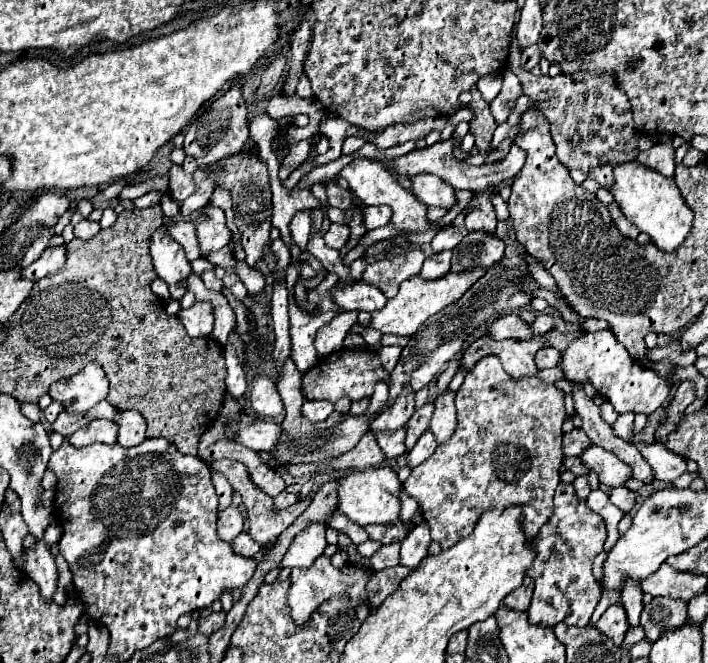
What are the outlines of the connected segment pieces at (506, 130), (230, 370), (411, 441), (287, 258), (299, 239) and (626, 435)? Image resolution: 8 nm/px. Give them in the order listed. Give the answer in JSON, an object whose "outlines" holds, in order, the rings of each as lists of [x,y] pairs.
{"outlines":[[[[507,123],[499,125],[497,131],[495,131],[495,135],[493,135],[493,143],[491,143],[491,147],[499,147],[499,143],[501,143],[503,139],[507,139],[507,137],[515,139],[517,133],[519,133],[519,127],[509,127]]],[[[231,343],[225,345],[225,361],[227,361],[227,391],[231,397],[241,397],[247,391],[247,379],[245,379],[245,371],[241,365],[241,359],[235,351],[235,347]]],[[[427,403],[421,409],[417,409],[413,413],[413,417],[409,419],[409,423],[407,423],[407,439],[405,439],[407,451],[411,451],[411,447],[415,447],[415,443],[417,443],[417,439],[429,429],[431,415],[433,415],[433,405]]],[[[281,238],[272,241],[271,249],[277,257],[277,272],[283,281],[285,281],[285,270],[291,263],[291,253],[289,248],[281,240]]],[[[297,211],[291,219],[289,229],[292,239],[295,239],[299,248],[304,251],[309,240],[309,229],[311,229],[311,211]]],[[[625,413],[625,415],[619,415],[617,421],[611,425],[613,433],[629,443],[635,443],[633,441],[633,415],[631,413]]]]}

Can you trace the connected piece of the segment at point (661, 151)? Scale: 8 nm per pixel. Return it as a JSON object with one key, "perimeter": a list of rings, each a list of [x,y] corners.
{"perimeter":[[[657,143],[649,151],[639,153],[639,163],[659,171],[665,177],[673,177],[675,171],[675,149],[671,143]]]}

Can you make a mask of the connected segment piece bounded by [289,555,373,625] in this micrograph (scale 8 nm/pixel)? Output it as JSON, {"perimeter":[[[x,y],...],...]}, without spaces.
{"perimeter":[[[321,555],[309,569],[293,569],[291,571],[291,589],[289,589],[289,607],[291,607],[293,621],[297,625],[303,625],[323,601],[327,601],[339,593],[349,593],[353,605],[357,605],[359,599],[367,601],[365,585],[371,575],[373,573],[365,573],[365,571],[357,569],[355,565],[345,565],[341,569],[337,569],[331,565],[331,559],[325,555]]]}

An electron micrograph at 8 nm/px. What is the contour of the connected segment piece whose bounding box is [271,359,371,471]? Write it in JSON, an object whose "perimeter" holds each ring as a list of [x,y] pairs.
{"perimeter":[[[287,359],[283,365],[283,375],[279,377],[277,383],[279,395],[283,399],[285,405],[285,421],[281,423],[285,427],[285,439],[281,439],[281,447],[277,447],[277,451],[271,451],[273,457],[273,469],[279,471],[285,465],[299,465],[299,463],[321,463],[323,459],[335,459],[341,457],[343,453],[351,451],[357,441],[361,439],[361,435],[369,429],[371,419],[365,415],[341,415],[341,413],[333,413],[329,419],[321,421],[321,423],[311,423],[303,417],[301,407],[297,405],[297,393],[301,393],[301,373],[295,367],[293,359]]]}

